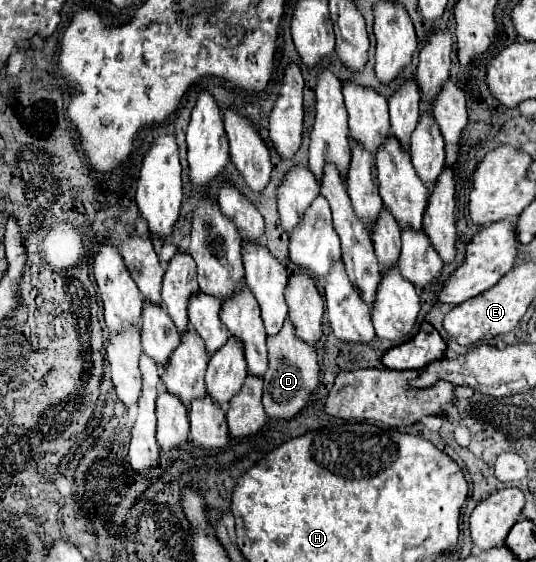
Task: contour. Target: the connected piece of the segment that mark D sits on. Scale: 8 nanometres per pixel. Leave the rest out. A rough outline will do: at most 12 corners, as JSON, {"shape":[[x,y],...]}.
{"shape":[[286,320],[268,338],[264,408],[292,420],[320,380],[316,350]]}

